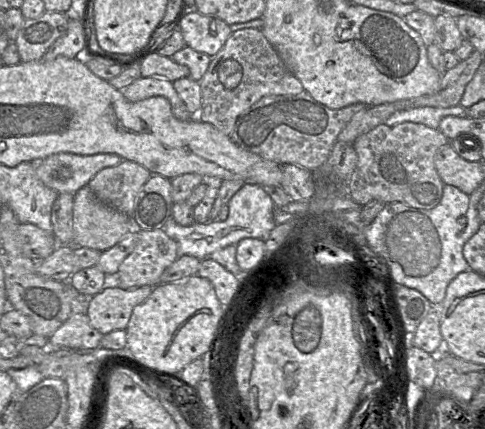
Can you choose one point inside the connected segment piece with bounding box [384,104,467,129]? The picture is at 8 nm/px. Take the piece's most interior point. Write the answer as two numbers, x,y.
429,116

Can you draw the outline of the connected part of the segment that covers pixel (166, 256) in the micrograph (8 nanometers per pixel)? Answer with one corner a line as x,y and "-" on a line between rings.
156,229
156,230
140,230
138,231
138,240
137,243
133,249
133,251
122,261
122,263
119,266
119,269
116,273
116,275
107,275
107,276
113,276
113,278
110,280
110,283
108,285
118,285
118,287
121,288
138,288
141,286
157,286
158,284
165,284
160,283
160,277
164,270
169,267
176,259
177,256
177,243
173,239
171,239
162,229

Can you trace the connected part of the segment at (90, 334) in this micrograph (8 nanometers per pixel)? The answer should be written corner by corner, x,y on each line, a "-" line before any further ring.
74,313
48,338
50,349
95,349
103,334
89,322
86,313

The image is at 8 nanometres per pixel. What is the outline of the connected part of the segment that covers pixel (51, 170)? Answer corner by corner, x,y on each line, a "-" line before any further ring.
58,153
36,162
35,169
38,178
57,193
75,194
86,186
89,181
102,169
119,165
124,159
116,154
77,155

